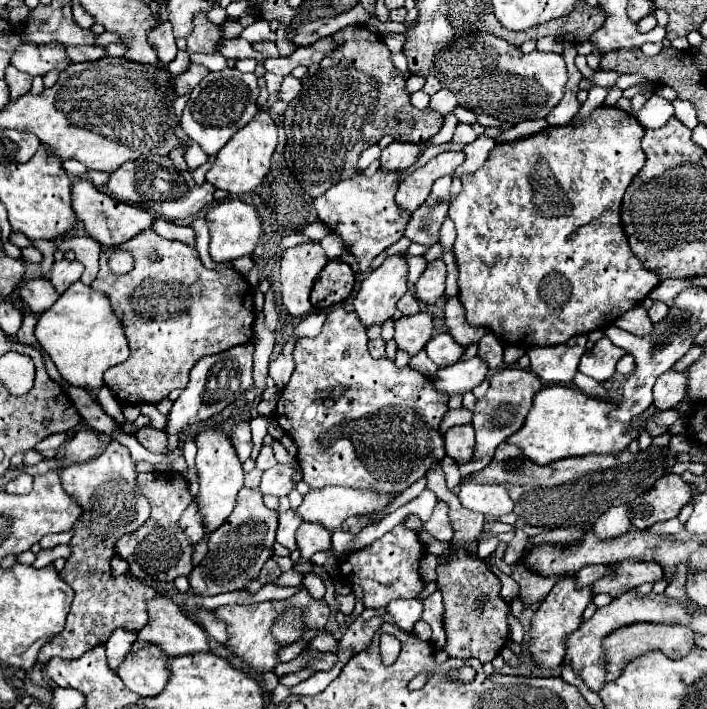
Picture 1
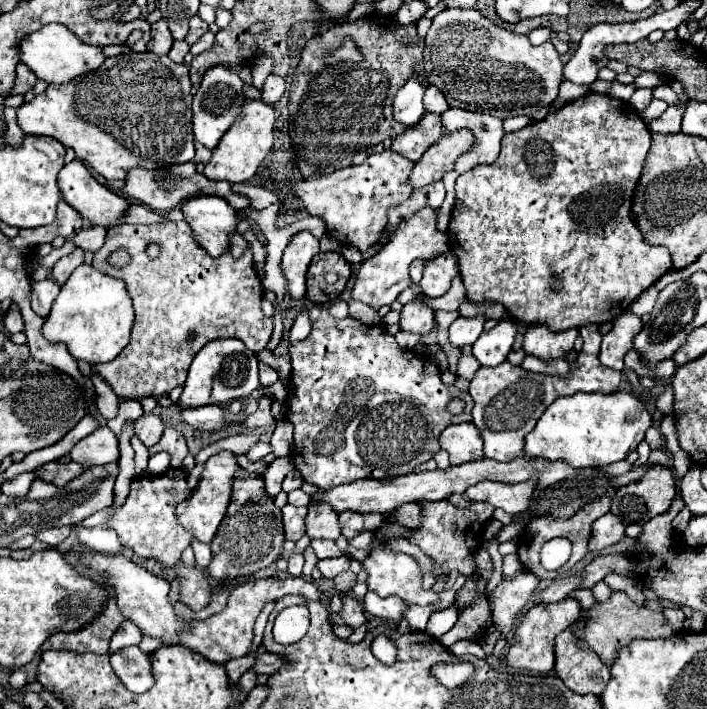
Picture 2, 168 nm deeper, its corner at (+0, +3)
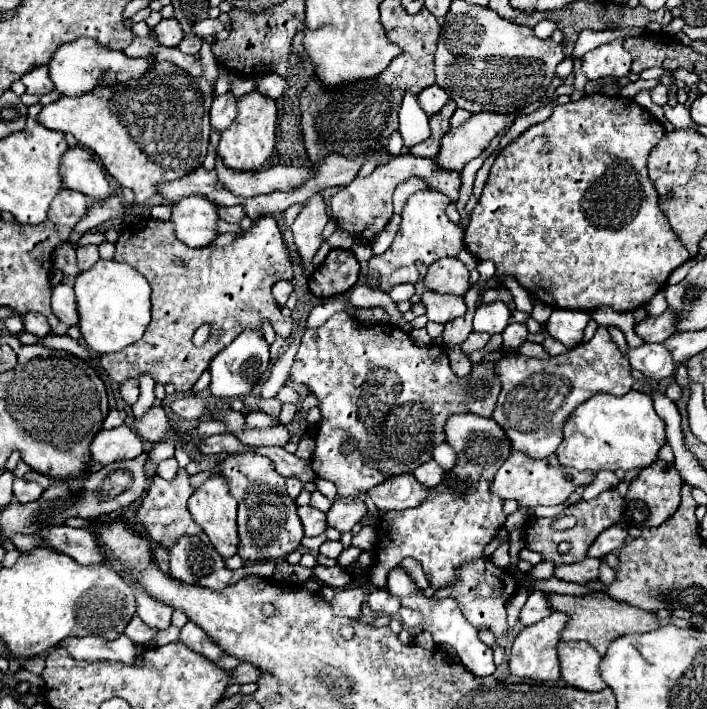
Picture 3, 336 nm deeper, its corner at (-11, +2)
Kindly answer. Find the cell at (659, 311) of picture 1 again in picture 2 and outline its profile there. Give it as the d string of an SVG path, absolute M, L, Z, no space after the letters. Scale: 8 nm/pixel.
M649 287L649 291L645 291L631 307L633 307L633 313L637 313L639 317L643 313L651 313L653 305L655 305L655 299L657 299L657 289L655 287Z

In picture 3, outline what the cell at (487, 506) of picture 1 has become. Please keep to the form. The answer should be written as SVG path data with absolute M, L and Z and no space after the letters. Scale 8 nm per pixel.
M512 452L506 462L496 472L490 492L500 496L502 500L516 500L518 504L532 508L532 506L556 506L562 504L578 486L586 486L594 480L592 472L576 472L574 468L566 468L558 462L556 454L544 460L528 460L524 454Z

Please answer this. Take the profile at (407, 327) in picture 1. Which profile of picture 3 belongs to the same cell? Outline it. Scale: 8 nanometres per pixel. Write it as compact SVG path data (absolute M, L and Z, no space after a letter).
M424 292L420 302L426 308L426 316L430 322L446 324L458 316L466 314L466 304L462 296L442 296L436 292Z

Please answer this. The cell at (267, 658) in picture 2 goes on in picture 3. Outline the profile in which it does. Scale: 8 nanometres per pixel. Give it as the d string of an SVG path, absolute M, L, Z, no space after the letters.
M244 662L244 664L240 664L236 670L232 670L230 682L238 682L238 684L254 682L254 684L256 684L260 678L262 678L262 670L260 670L258 666L254 666L254 664Z

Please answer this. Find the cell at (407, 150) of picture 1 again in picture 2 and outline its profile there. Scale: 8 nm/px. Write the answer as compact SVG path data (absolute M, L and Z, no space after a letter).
M425 113L421 121L415 127L405 129L405 133L397 135L393 139L391 149L395 153L401 153L403 157L411 161L419 161L421 155L443 135L441 115L437 113Z

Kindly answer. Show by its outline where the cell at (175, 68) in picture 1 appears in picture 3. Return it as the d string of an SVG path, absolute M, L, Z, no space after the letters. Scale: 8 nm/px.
M194 36L194 38L184 38L180 44L178 44L178 48L184 52L184 54L198 54L198 50L200 50L200 44L202 44L202 40L198 38L198 36Z

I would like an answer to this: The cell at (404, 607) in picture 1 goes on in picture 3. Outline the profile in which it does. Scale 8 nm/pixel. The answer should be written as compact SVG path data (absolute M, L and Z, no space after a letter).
M382 588L382 590L374 590L370 594L368 606L374 612L382 612L382 614L388 614L388 616L396 616L398 610L400 610L400 598L398 596L392 596L390 592L386 592Z

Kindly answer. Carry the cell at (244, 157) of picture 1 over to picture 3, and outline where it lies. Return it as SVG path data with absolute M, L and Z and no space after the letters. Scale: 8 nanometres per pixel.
M250 92L240 98L238 104L238 116L232 122L232 128L228 132L222 132L220 146L216 150L218 158L236 172L256 172L262 168L262 164L272 156L274 144L276 144L276 118L278 108L274 100L268 100L260 92Z

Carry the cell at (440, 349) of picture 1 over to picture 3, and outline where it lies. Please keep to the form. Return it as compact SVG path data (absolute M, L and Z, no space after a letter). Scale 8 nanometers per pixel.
M504 302L496 304L480 304L474 314L474 332L486 332L490 336L500 334L508 326L510 310Z

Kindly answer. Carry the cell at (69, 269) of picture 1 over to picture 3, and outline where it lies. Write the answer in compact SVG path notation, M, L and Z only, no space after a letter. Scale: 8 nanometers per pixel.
M84 246L84 248L78 248L76 250L78 254L78 268L80 272L86 272L90 270L96 262L98 262L98 246Z

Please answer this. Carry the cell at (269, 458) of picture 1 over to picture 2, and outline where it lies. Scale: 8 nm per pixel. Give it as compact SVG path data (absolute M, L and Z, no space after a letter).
M285 417L277 421L277 427L275 427L273 437L271 437L271 445L273 445L273 455L277 455L277 457L291 455L291 449L293 449L293 425Z

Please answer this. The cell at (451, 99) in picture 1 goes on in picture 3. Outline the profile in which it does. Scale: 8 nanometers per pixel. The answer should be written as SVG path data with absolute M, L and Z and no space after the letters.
M432 84L428 88L424 88L420 94L418 94L418 100L420 100L420 106L424 108L424 112L428 116L434 116L436 112L440 112L446 104L448 104L448 94L438 86L438 84Z

